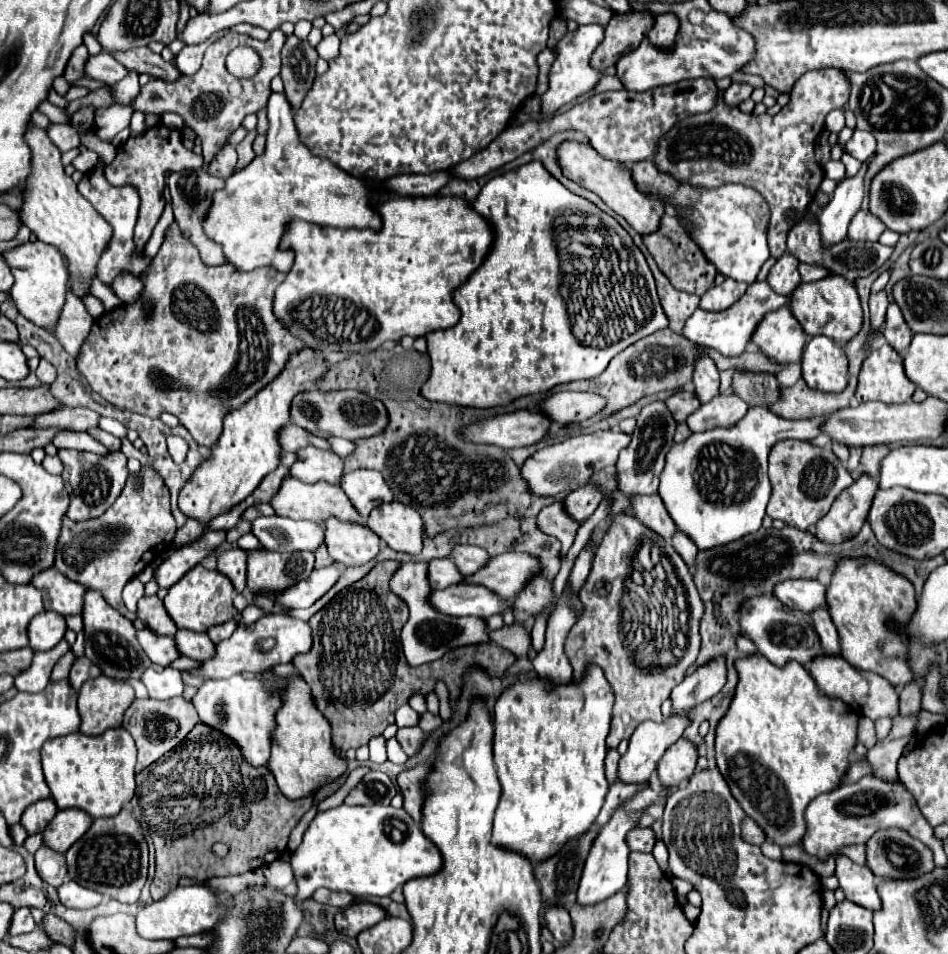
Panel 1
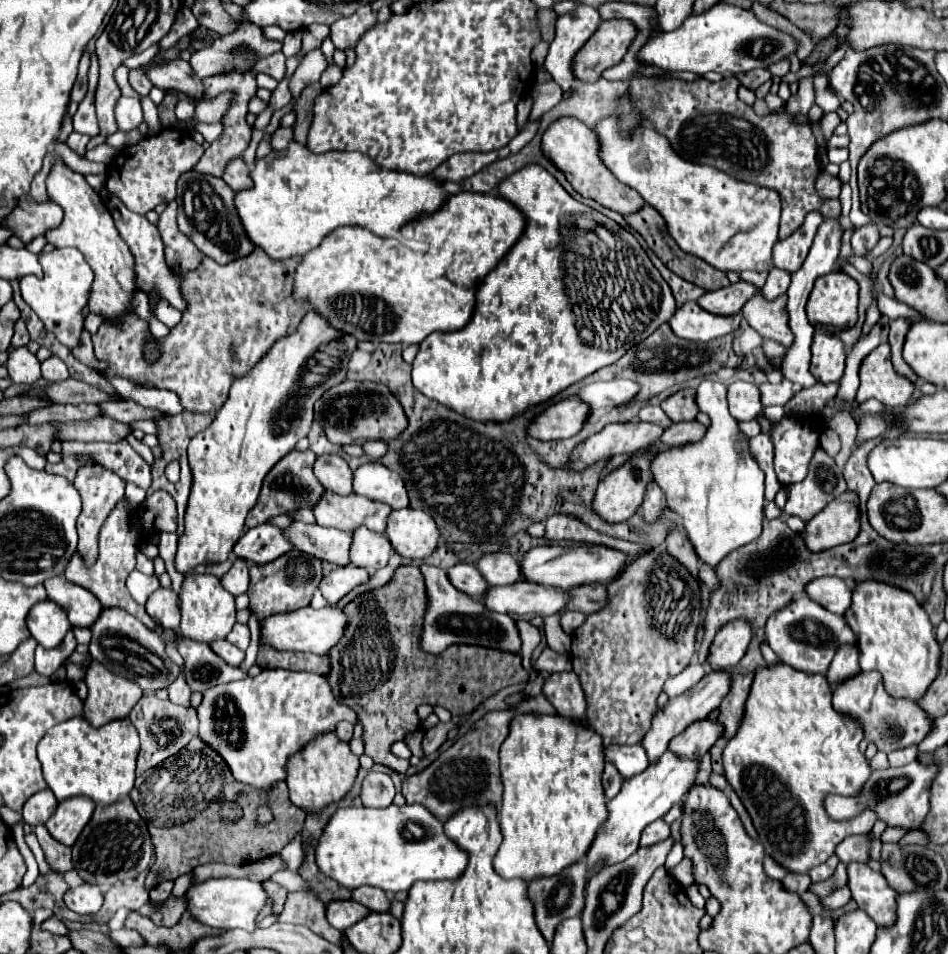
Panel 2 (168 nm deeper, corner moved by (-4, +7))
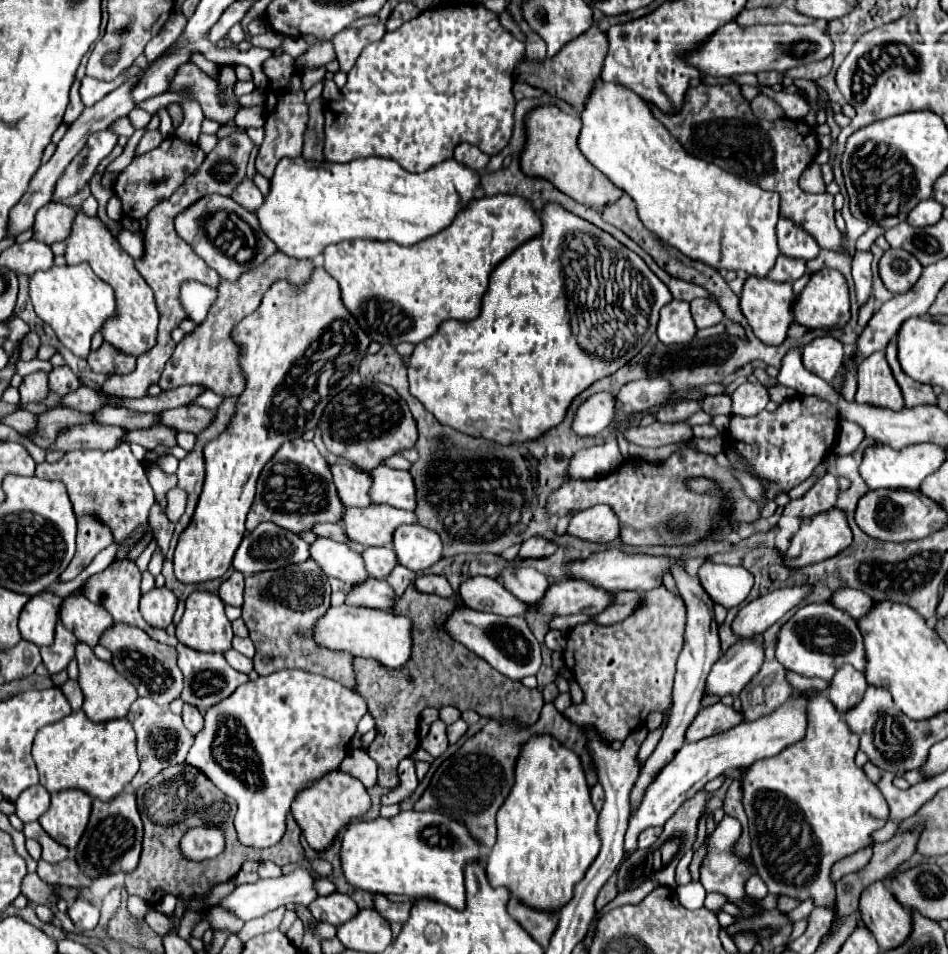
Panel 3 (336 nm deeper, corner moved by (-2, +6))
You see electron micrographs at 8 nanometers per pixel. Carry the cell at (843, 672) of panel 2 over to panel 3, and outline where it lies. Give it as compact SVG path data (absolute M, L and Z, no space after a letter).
M839 668L829 682L827 696L839 712L847 712L849 708L853 708L853 704L857 704L857 700L861 700L861 694L865 694L865 688L867 688L867 680L863 672L855 668L853 670Z

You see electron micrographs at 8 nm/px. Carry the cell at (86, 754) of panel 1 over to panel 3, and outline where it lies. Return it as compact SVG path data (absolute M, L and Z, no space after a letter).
M79 710L37 732L33 760L39 768L41 784L51 794L75 788L87 792L91 798L113 800L113 796L117 796L131 782L139 768L135 742L135 732L129 720L119 718L95 724Z

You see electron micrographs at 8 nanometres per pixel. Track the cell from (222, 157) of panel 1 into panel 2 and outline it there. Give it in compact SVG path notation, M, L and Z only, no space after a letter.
M233 159L225 173L223 173L223 181L237 193L237 191L245 191L251 189L251 177L249 177L249 169L243 163L243 159Z

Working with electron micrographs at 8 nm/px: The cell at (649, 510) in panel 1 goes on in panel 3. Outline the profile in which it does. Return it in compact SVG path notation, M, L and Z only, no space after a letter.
M673 564L673 578L677 582L677 590L681 594L681 598L685 600L687 606L687 628L685 628L685 644L681 650L681 656L677 660L677 674L675 674L675 686L673 686L673 710L669 716L669 724L655 748L655 752L645 760L643 768L641 768L641 776L633 788L633 796L631 802L637 800L637 788L641 788L641 784L649 784L649 776L653 776L653 772L657 772L657 768L663 768L683 746L685 742L685 730L687 726L693 722L695 714L701 708L701 698L703 692L701 688L705 686L705 678L709 674L709 668L719 660L721 656L721 648L719 648L719 636L717 636L717 622L713 618L713 600L709 598L709 594L705 592L705 588L701 588L699 578L697 576L689 576L685 572L685 566Z

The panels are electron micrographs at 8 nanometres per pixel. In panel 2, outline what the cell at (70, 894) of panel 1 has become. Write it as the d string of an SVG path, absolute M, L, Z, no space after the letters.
M79 885L65 893L65 905L77 915L95 915L103 905L103 895L97 885Z

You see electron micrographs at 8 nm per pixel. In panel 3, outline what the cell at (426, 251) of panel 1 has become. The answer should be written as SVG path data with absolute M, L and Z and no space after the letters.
M495 194L471 200L465 206L465 212L455 216L451 226L415 246L377 240L345 240L329 244L323 252L323 268L339 282L343 306L371 340L393 346L401 342L419 344L433 336L445 320L467 322L477 318L493 268L535 234L541 234L541 220L533 206L515 194Z

